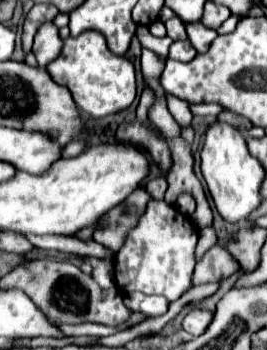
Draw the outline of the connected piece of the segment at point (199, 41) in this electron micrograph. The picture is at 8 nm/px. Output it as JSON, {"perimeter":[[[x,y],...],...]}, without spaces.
{"perimeter":[[[185,23],[185,31],[197,53],[205,53],[213,39],[217,37],[217,33],[213,29],[207,29],[203,23]]]}

